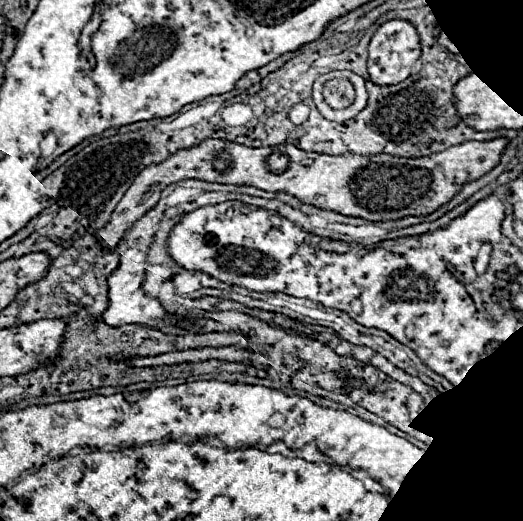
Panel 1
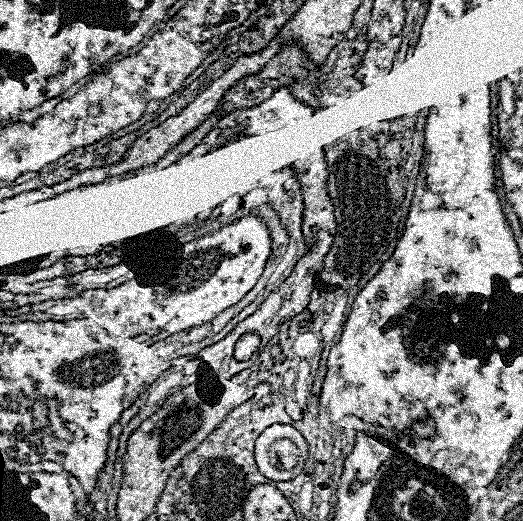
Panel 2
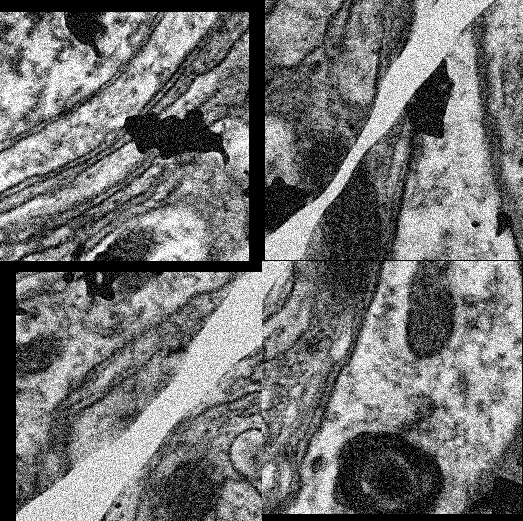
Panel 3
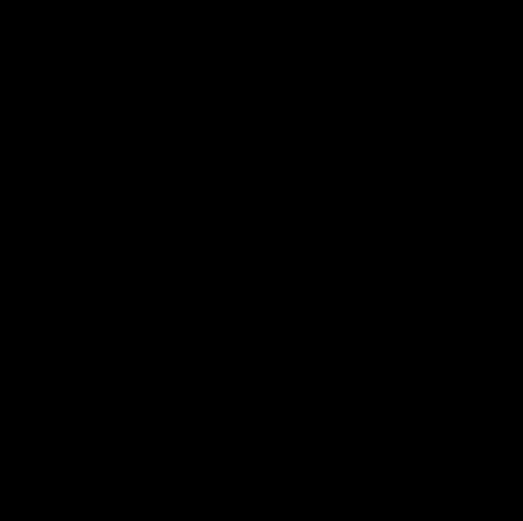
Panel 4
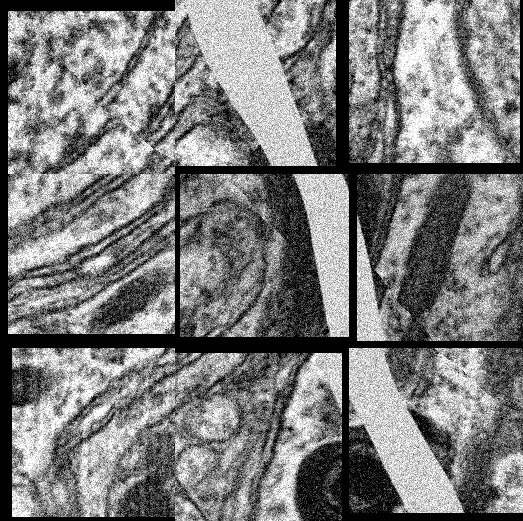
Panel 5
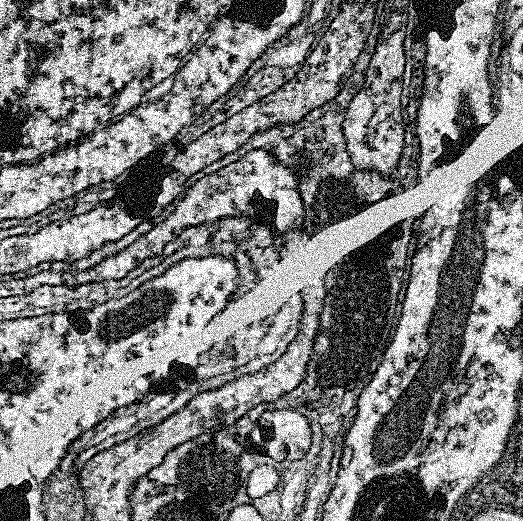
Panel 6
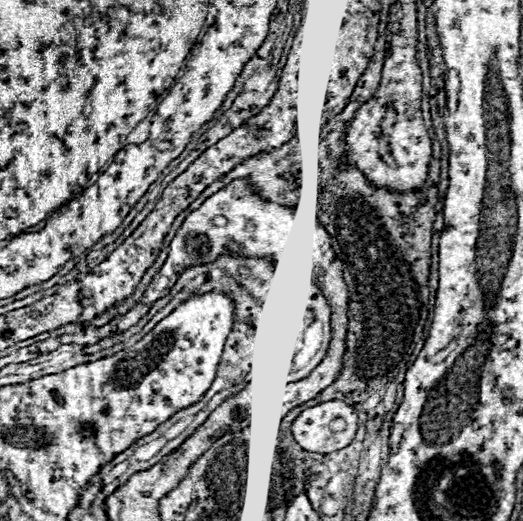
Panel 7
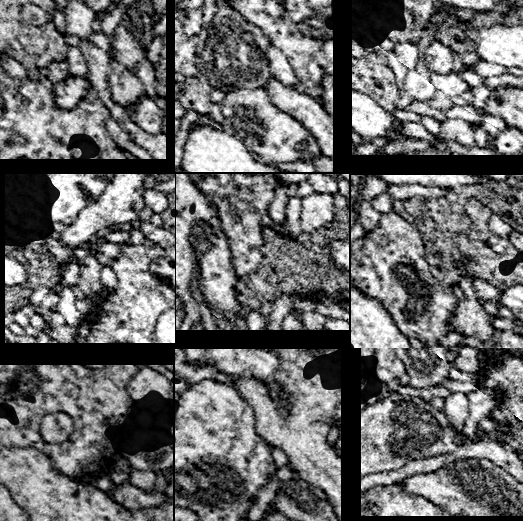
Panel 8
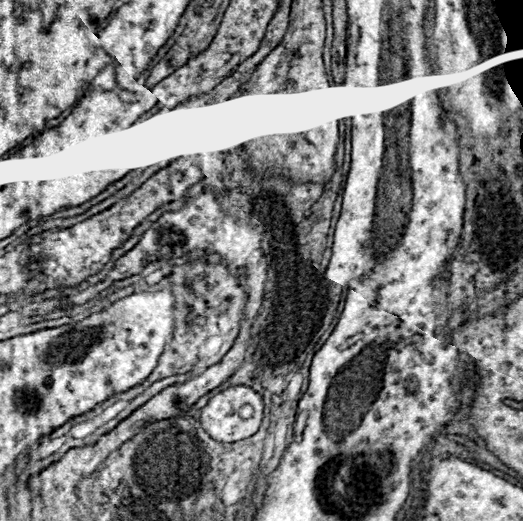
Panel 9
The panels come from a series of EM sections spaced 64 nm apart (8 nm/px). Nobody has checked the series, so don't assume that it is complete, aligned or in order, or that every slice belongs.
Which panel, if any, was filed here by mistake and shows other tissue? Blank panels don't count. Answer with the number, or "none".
8

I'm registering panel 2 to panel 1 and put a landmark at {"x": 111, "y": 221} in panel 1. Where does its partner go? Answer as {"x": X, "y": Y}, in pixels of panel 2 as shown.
{"x": 328, "y": 190}

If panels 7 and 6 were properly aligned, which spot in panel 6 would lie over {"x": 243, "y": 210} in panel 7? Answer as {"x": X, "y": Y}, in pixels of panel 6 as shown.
{"x": 249, "y": 184}

